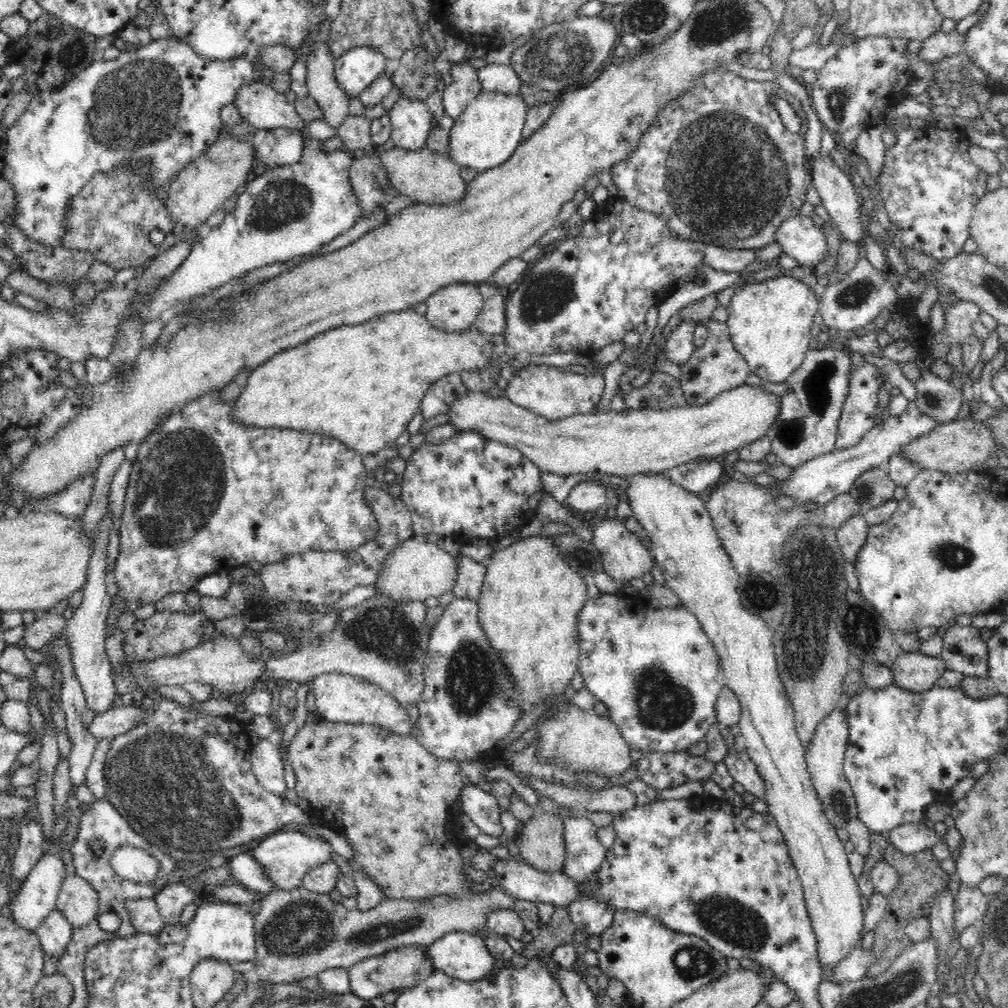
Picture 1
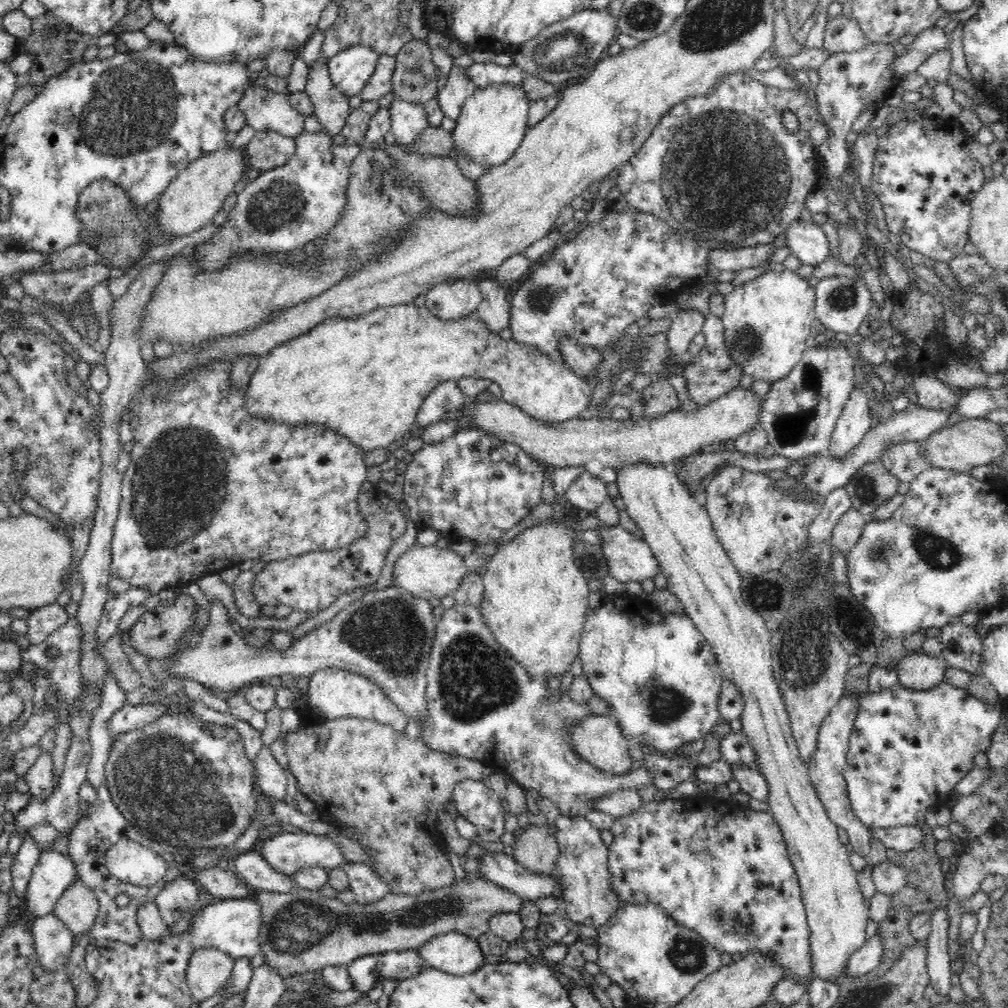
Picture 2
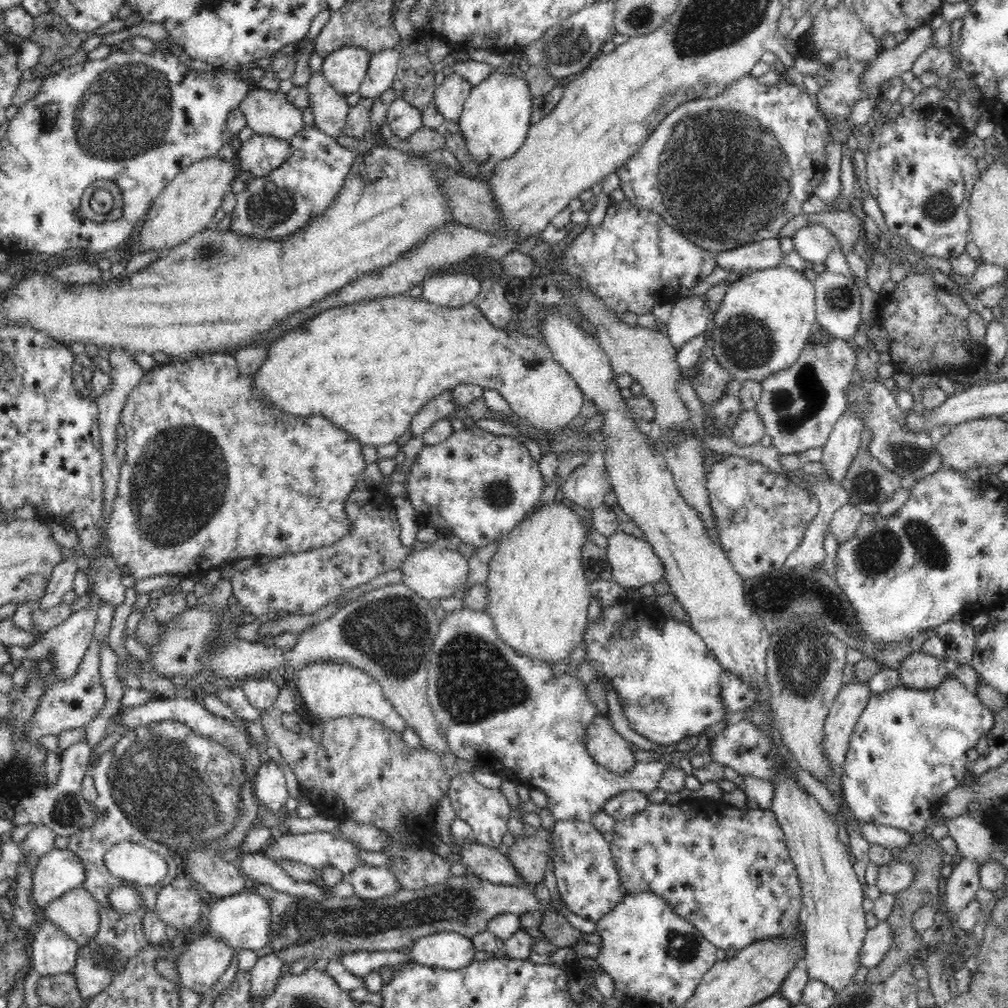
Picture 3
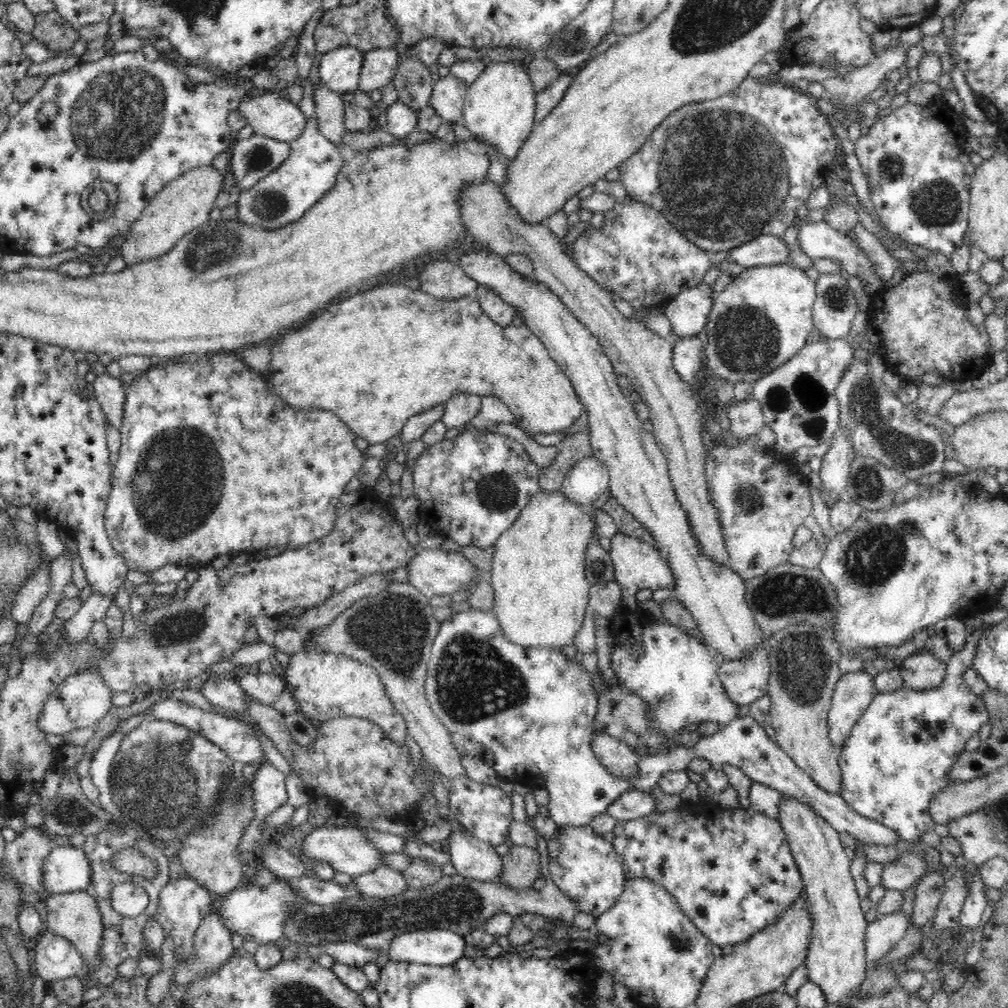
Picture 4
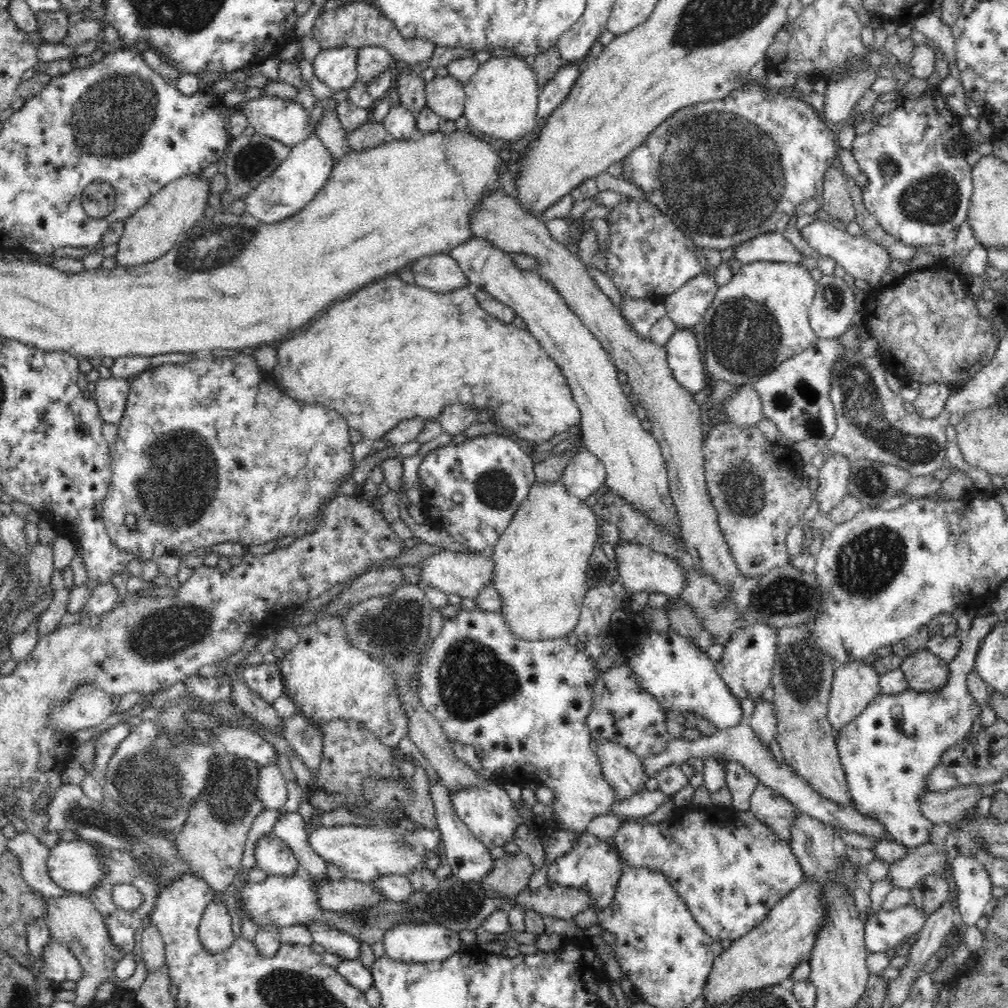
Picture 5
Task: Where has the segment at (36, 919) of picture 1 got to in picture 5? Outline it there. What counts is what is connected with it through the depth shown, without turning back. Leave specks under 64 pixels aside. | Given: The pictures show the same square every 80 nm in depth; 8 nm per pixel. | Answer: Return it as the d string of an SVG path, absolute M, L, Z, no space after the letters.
M85 839L61 841L47 860L48 873L56 886L68 893L89 894L104 878L104 857Z

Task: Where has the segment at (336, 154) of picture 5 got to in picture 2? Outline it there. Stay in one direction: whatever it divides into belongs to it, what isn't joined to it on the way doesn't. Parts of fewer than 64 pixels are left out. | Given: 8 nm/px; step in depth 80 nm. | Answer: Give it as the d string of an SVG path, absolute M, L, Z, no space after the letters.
M325 57L310 68L305 92L309 94L316 118L325 132L331 137L341 134L353 108L348 105L348 97L334 87Z

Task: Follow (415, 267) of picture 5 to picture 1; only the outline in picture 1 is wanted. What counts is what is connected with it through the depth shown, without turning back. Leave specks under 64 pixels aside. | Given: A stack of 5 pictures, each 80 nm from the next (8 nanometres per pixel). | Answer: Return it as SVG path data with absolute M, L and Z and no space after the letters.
M452 283L440 288L427 300L426 319L446 333L464 332L475 324L484 298L472 283Z

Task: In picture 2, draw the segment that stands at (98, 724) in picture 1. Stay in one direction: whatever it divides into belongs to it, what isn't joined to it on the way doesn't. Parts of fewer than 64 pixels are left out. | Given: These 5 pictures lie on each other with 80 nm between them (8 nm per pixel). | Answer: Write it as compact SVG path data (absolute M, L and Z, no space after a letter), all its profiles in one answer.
M179 699L169 705L162 703L130 705L126 702L108 720L108 729L112 732L112 736L133 731L162 718L162 716L166 716L168 712L173 712L173 714L180 714L180 712L181 714L190 714L191 712L191 714L194 714L194 709L190 703Z

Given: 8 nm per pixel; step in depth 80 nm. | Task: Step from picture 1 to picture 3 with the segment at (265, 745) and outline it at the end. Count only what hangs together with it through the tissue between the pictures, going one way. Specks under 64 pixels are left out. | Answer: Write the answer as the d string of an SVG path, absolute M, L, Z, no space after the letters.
M269 758L263 762L256 776L256 799L270 812L281 815L289 797L287 782L279 764Z

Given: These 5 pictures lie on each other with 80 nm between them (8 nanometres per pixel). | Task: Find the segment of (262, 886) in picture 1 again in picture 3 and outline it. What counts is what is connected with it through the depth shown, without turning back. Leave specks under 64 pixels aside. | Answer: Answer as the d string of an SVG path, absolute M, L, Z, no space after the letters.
M252 852L240 860L241 872L257 883L274 887L278 892L296 897L308 897L312 901L324 901L329 894L314 881L297 881L283 871L265 852Z

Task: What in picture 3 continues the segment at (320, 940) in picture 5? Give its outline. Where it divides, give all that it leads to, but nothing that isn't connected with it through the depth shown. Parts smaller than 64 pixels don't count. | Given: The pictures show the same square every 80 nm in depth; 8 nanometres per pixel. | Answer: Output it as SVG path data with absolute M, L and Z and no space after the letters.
M402 950L350 951L345 952L339 960L350 972L364 979L364 982L372 970L379 970L382 966L390 966L393 969L412 961Z

